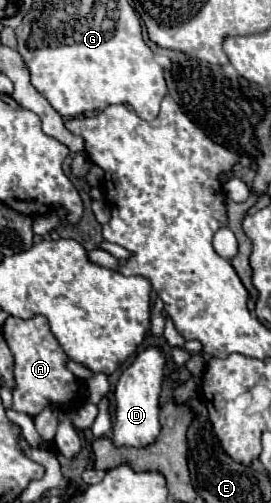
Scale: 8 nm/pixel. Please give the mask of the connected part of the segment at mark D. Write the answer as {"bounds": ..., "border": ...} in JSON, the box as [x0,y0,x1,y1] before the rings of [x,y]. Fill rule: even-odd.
{"bounds":[112,347,164,447],"border":[[[152,347],[136,355],[134,363],[122,371],[116,389],[114,389],[114,401],[116,401],[116,419],[112,429],[112,443],[116,447],[148,447],[156,441],[160,433],[158,423],[158,397],[164,381],[164,355],[160,349]]]}

